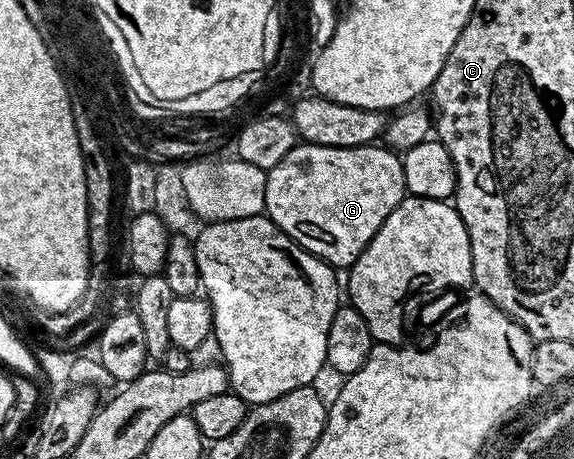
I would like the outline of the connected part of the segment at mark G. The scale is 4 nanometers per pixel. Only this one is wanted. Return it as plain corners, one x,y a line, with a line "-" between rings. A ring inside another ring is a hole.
307,143
296,144
284,156
282,163
278,163
273,169
267,170
264,178
264,213
285,235
290,239
294,239
303,249
310,251
314,256
323,257
333,267
341,267
340,265
351,267
356,262
356,256
366,248
370,243
370,239
374,239
374,235
378,231
378,227
382,227
386,215
390,215
390,211
394,211
394,207
398,207
406,196
403,160
391,148
383,147
384,149
379,149
378,146
379,144
376,143
355,145
354,147
326,147
325,145
310,145

